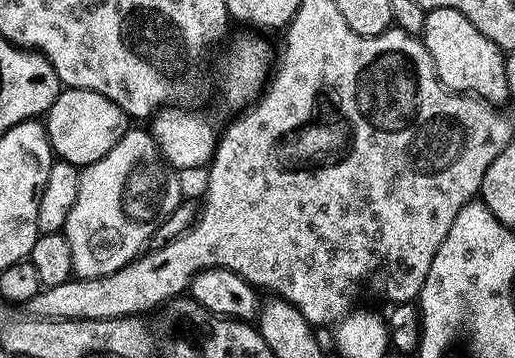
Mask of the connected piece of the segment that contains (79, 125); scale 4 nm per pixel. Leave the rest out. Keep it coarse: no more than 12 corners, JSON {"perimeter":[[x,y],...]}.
{"perimeter":[[67,87],[44,118],[55,155],[85,168],[130,129],[118,104]]}

